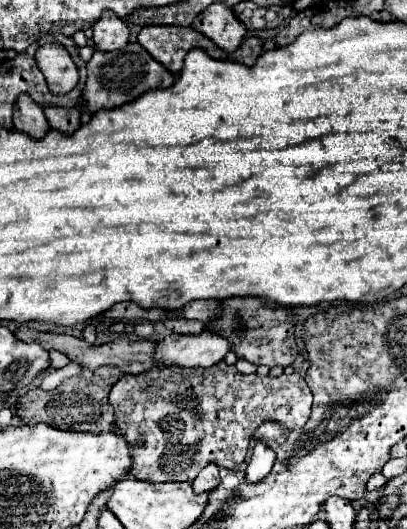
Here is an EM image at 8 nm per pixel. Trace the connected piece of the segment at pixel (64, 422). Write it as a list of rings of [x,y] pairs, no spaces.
[[[115,366],[99,368],[91,374],[91,382],[85,380],[85,390],[81,384],[73,384],[73,390],[67,392],[67,384],[59,388],[59,398],[49,398],[47,392],[35,394],[35,390],[29,390],[25,396],[17,402],[17,416],[23,424],[39,424],[45,422],[59,430],[71,430],[71,432],[113,432],[113,406],[109,404],[109,390],[111,386],[123,376],[123,372]]]

